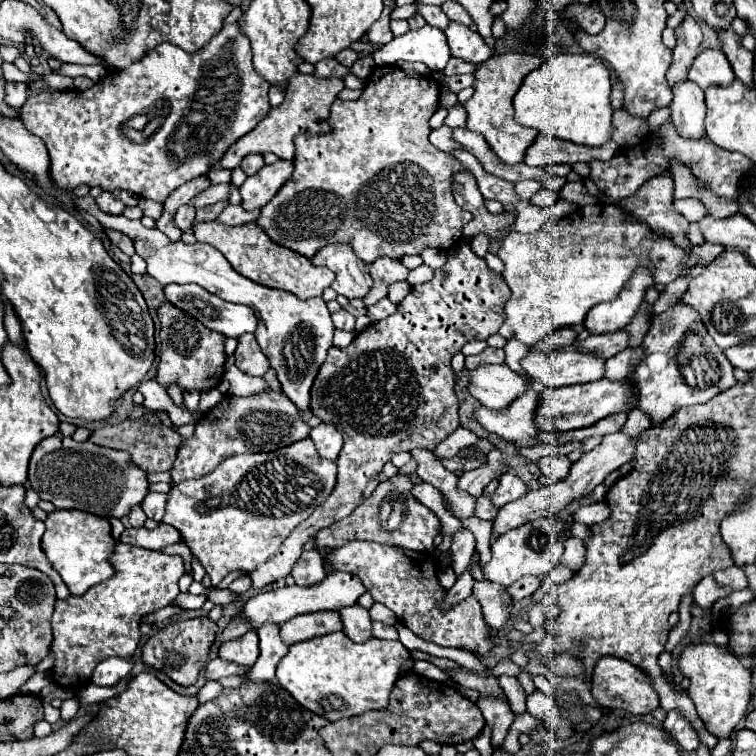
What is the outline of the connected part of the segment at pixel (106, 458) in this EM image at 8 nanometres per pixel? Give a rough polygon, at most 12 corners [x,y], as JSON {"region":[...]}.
{"region":[[43,439],[29,483],[57,509],[129,515],[147,475],[125,451]]}

